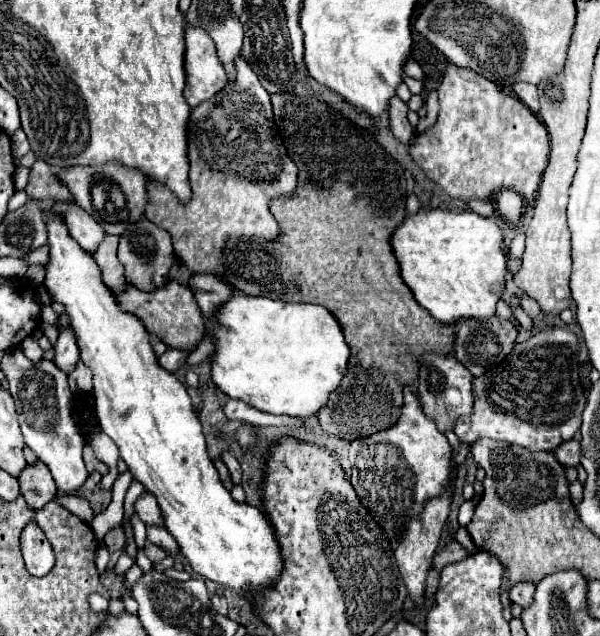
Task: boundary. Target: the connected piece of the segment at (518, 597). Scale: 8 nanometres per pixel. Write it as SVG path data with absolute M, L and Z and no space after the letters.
M516 584L512 590L510 590L510 600L520 604L522 608L528 608L534 600L534 586L532 584Z

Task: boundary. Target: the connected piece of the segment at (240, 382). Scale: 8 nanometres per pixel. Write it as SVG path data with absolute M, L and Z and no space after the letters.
M234 296L212 322L206 322L206 328L216 338L214 384L256 410L300 418L316 416L346 376L350 348L340 322L324 306Z

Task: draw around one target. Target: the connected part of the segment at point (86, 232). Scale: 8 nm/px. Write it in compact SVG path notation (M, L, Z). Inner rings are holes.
M56 202L56 204L52 206L52 210L56 210L58 214L64 216L66 226L68 226L72 238L74 238L86 252L94 254L94 252L98 250L98 246L104 242L104 238L106 238L104 228L102 228L86 210L82 210L80 206Z

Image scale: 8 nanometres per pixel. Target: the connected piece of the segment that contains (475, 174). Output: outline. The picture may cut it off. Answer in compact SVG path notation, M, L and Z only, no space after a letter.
M448 64L446 74L438 88L440 96L440 112L438 120L432 128L422 134L416 134L410 156L424 170L424 174L434 180L448 196L460 200L482 200L492 202L498 190L514 190L522 194L526 204L536 198L536 190L540 186L540 178L544 166L548 164L548 130L544 124L524 106L518 98L504 94L492 80L480 76L472 68L462 68L456 64Z

